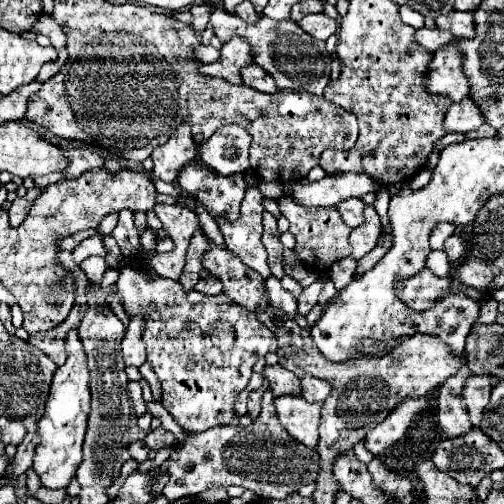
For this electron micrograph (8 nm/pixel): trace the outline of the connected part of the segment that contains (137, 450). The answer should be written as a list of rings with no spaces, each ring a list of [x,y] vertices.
[[[138,440],[138,442],[130,444],[130,446],[128,446],[128,450],[130,450],[132,460],[136,460],[138,464],[140,464],[140,462],[144,462],[144,460],[148,460],[148,448],[144,446],[144,442],[142,442],[142,440]]]

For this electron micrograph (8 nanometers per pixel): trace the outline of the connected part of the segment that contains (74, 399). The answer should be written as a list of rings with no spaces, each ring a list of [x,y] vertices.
[[[72,328],[66,336],[66,362],[56,370],[50,396],[46,402],[46,412],[38,422],[40,444],[34,448],[34,472],[40,476],[42,486],[46,488],[66,488],[70,478],[76,474],[76,468],[82,460],[82,442],[86,434],[88,414],[90,414],[90,386],[88,386],[88,368],[78,336],[78,328]]]

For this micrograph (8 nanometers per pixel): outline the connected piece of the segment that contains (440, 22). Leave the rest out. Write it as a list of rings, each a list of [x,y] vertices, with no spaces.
[[[452,10],[448,14],[436,16],[438,30],[450,30],[456,38],[472,38],[474,36],[474,20],[470,12]]]

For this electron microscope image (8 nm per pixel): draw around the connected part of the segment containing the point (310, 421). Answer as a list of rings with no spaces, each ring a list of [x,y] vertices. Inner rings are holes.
[[[280,396],[274,404],[282,428],[306,448],[316,450],[322,404],[310,404],[300,396]]]

